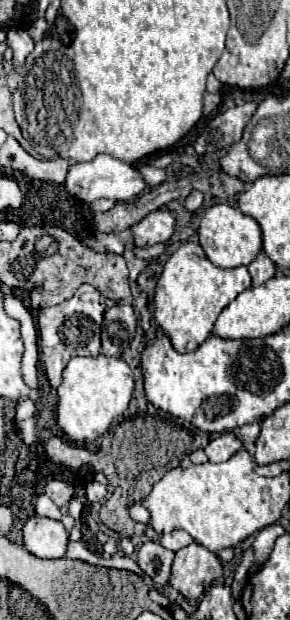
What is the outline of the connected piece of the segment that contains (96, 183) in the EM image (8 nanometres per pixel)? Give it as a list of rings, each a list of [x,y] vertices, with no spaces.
[[[96,155],[92,161],[72,163],[68,167],[64,187],[70,195],[74,195],[74,197],[78,197],[86,203],[92,203],[92,201],[102,199],[102,197],[104,199],[114,199],[114,201],[130,201],[146,189],[146,183],[140,177],[136,167],[132,167],[132,165],[128,165],[120,159],[114,159],[110,155]]]

